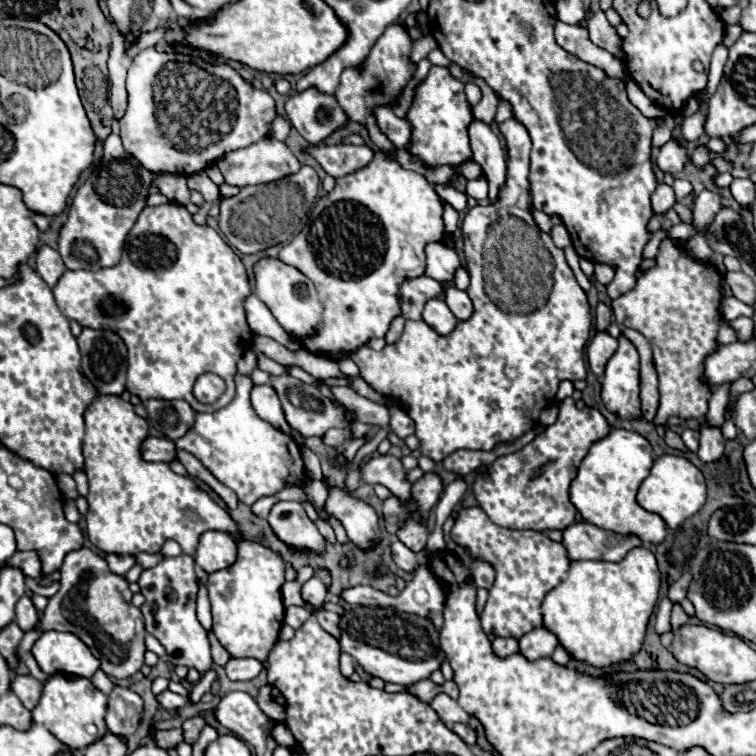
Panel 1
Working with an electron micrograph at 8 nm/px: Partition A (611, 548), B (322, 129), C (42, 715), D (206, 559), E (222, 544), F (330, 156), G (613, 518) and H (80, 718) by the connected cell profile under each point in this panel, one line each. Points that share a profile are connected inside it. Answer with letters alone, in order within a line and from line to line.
A
B
C H
D E
F
G

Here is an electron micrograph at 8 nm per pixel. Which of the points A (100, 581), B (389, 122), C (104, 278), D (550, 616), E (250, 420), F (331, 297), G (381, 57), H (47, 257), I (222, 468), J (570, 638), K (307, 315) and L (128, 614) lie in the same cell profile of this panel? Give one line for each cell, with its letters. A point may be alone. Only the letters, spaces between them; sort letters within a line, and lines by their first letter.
A L
B
C
D J
E I
F
G
H
K

